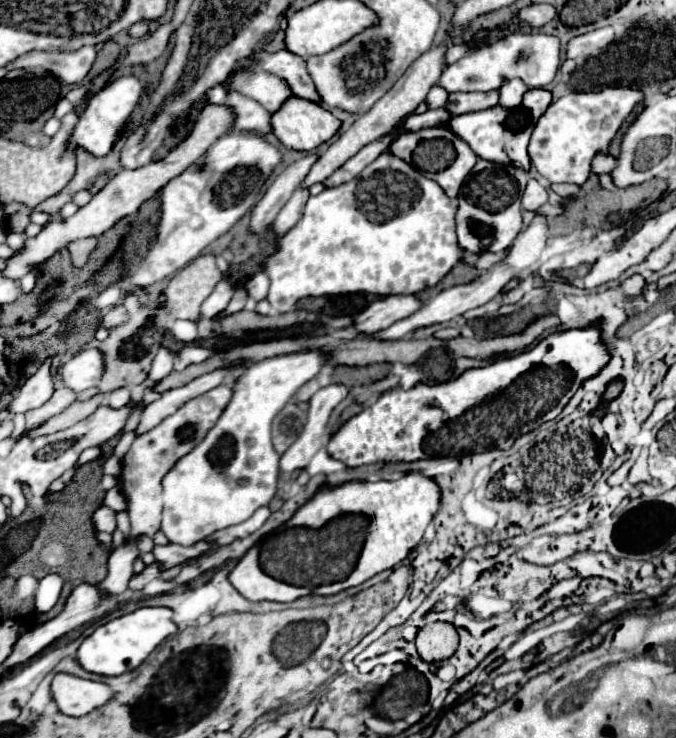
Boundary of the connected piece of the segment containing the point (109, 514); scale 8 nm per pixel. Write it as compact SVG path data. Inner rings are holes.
M100 506L94 512L94 526L98 532L108 532L112 534L116 530L116 512L108 506Z

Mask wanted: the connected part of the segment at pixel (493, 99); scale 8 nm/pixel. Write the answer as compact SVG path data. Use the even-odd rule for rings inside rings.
M452 92L446 102L446 110L454 116L458 114L468 114L468 112L478 112L486 110L498 104L498 92Z

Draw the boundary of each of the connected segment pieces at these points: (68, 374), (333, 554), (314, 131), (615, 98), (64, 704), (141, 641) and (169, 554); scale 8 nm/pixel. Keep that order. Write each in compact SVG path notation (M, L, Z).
M98 348L80 350L76 356L72 356L68 362L60 366L64 386L76 392L98 386L102 374L104 374L104 356Z
M410 472L408 476L394 480L394 482L348 482L348 484L336 486L336 488L324 488L324 490L316 492L316 496L294 514L286 524L290 530L270 536L270 540L266 540L264 546L260 542L254 548L250 548L246 552L246 556L232 570L230 582L248 600L292 602L292 600L298 600L308 594L324 594L324 596L338 594L346 588L366 582L368 578L372 578L378 572L392 570L396 564L400 564L408 556L408 552L412 548L416 548L416 544L422 540L424 530L430 524L430 520L434 518L438 506L440 506L438 484L432 478L426 478L418 472Z
M292 96L288 102L284 102L284 106L276 114L272 114L272 128L276 138L286 148L292 148L292 150L304 150L304 152L316 150L318 146L328 142L340 130L340 126L342 126L342 120L338 120L330 110L322 108L316 102L304 102L302 98L296 98L296 96Z
M606 86L598 92L570 92L548 106L536 122L528 156L532 166L548 182L568 182L582 186L590 176L592 160L598 152L608 150L624 120L642 102L642 92L632 86Z
M56 674L52 682L52 698L60 712L68 716L86 716L112 700L114 690L102 682L82 680L72 674Z
M138 608L126 616L102 624L88 638L84 638L84 642L78 648L78 662L88 672L120 676L124 672L138 668L148 658L148 654L176 630L178 628L172 622L170 608Z
M198 542L194 546L176 546L176 544L164 544L154 546L154 556L158 562L184 562L184 558L196 558L196 554L202 554L212 542Z

